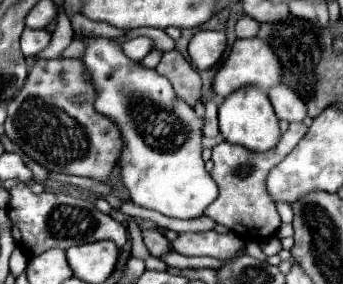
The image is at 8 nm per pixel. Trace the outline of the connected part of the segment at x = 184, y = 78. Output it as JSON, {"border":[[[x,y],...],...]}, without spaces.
{"border":[[[176,49],[166,51],[160,65],[156,67],[156,71],[170,79],[178,97],[182,97],[186,103],[190,103],[190,107],[196,105],[196,101],[200,99],[202,81],[200,81],[198,71],[184,59],[184,55],[180,51],[176,51]]]}

